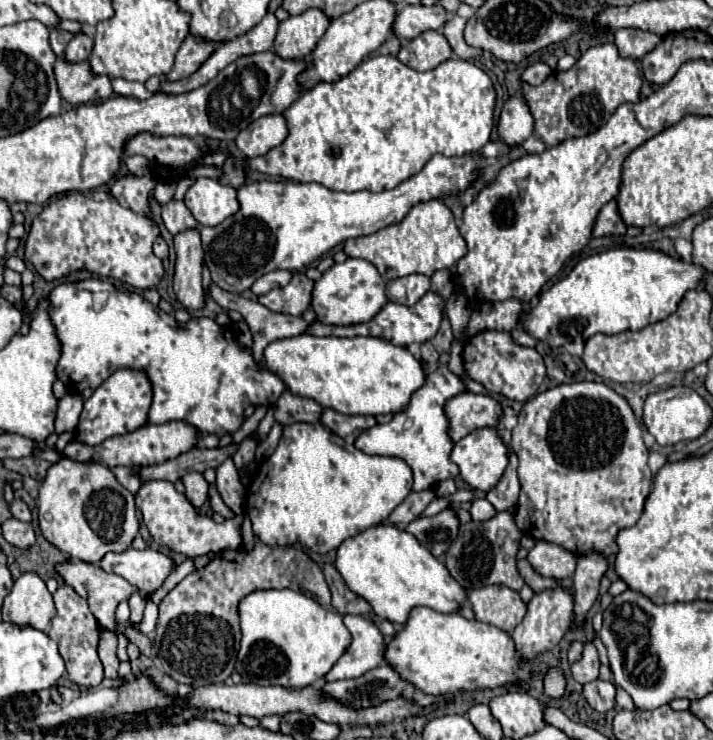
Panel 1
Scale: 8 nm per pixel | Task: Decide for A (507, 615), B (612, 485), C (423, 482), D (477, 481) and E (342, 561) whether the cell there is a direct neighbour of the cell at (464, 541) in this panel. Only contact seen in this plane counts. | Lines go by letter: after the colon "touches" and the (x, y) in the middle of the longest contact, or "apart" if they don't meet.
A: touches (494, 584)
B: touches (517, 525)
C: apart
D: apart
E: touches (453, 576)

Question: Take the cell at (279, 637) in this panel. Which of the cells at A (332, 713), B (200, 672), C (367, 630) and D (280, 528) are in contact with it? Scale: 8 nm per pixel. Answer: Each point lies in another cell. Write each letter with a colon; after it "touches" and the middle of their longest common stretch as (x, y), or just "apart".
A: touches (265, 685)
B: touches (262, 590)
C: touches (345, 649)
D: apart

